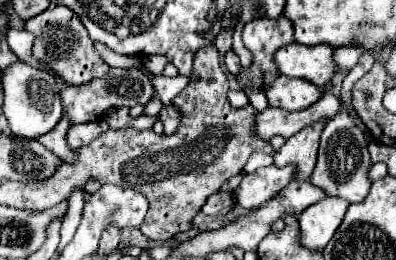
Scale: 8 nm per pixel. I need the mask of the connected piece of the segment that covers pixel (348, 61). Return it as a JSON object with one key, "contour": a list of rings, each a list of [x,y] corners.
{"contour":[[[349,46],[349,50],[335,50],[333,52],[333,62],[335,62],[337,72],[343,72],[343,70],[349,72],[357,64],[359,58],[361,58],[361,50],[357,50],[353,46]]]}

